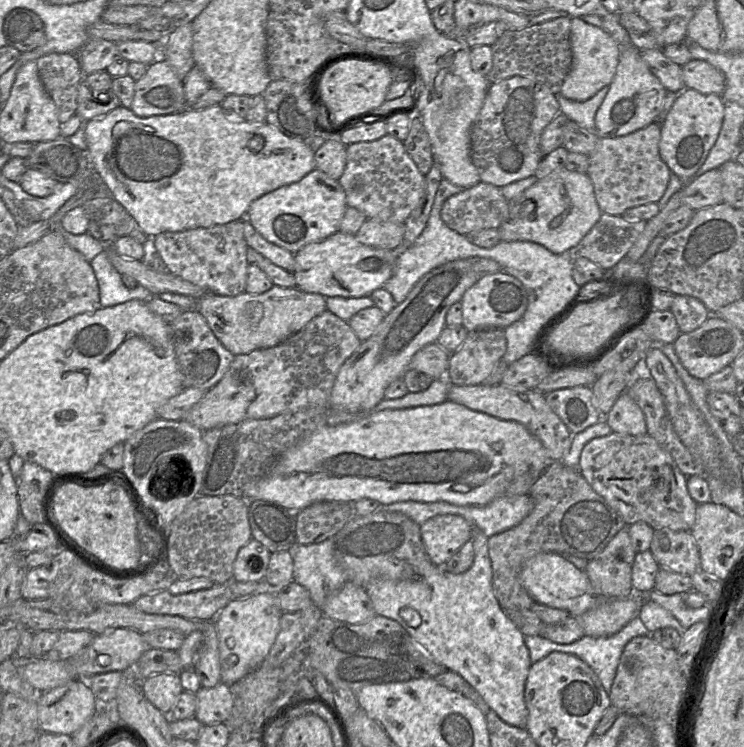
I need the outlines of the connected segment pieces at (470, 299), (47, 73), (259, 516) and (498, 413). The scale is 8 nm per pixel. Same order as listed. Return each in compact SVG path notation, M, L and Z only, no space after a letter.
M505 271L483 275L464 293L462 325L468 332L481 328L503 328L519 320L527 308L527 294L523 284Z
M51 53L36 60L41 82L57 108L60 124L76 114L78 87L84 78L77 54Z
M247 501L248 520L252 538L262 543L271 553L288 551L299 545L296 541L296 512L266 501Z
M484 384L451 385L447 400L502 420L515 421L522 424L541 441L552 461L561 461L570 451L573 435L550 408L544 395L535 389L516 391L508 389L501 384L494 386Z

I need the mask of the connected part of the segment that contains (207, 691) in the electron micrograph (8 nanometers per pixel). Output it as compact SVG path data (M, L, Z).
M220 682L212 688L201 687L196 693L195 718L203 725L226 723L233 712L233 695L230 686Z

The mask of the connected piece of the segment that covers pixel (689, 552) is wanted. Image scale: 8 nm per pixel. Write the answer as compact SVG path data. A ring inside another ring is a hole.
M654 531L649 550L660 568L692 576L700 569L700 552L690 531Z

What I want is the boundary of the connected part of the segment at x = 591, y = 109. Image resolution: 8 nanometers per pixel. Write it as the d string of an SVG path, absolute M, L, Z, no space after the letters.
M605 86L593 97L585 101L574 101L565 98L561 94L555 95L560 104L560 113L565 114L570 120L575 121L581 127L595 133L595 115L608 91L609 86Z

